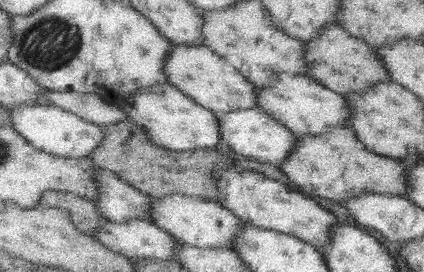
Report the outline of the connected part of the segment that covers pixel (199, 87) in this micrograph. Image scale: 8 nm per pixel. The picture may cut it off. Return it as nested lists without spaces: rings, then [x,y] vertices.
[[[203,44],[172,45],[172,52],[166,60],[166,76],[167,82],[178,86],[201,106],[209,107],[218,114],[260,108],[259,86],[211,47]]]

